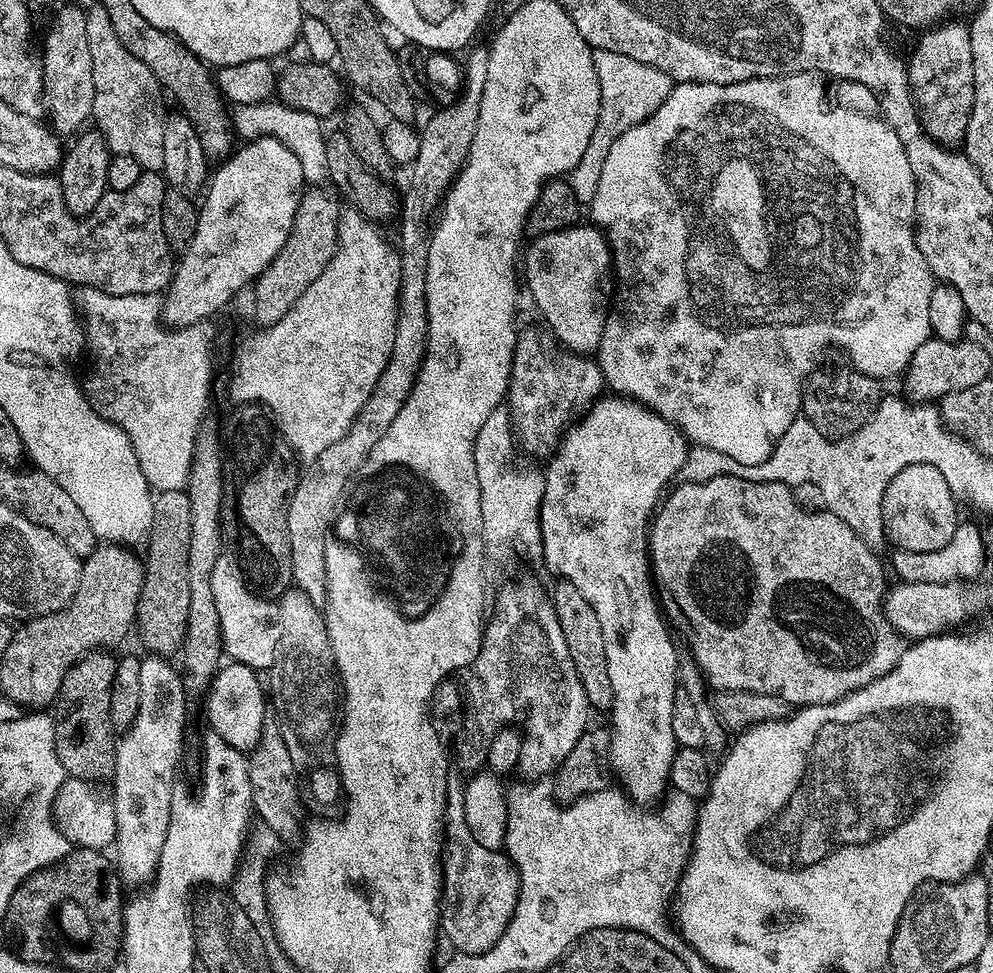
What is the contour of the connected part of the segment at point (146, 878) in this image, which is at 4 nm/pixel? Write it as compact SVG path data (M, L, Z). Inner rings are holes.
M155 654L140 660L141 683L138 718L119 737L116 767L110 777L112 799L116 803L116 838L114 863L125 885L144 886L156 875L162 842L170 826L170 802L176 793L176 771L184 756L184 719L188 700L183 675L171 659Z

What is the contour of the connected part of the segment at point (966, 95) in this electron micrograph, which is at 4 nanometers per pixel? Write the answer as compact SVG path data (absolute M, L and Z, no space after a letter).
M948 18L925 27L912 48L912 57L906 60L908 85L912 91L912 101L916 104L916 113L920 116L920 125L931 140L945 146L956 146L963 141L974 100L974 54L970 54L968 24L954 19Z

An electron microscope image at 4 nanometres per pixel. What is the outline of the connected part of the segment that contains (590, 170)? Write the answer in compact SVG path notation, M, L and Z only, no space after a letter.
M595 50L594 74L598 74L598 86L600 87L600 113L598 114L598 126L594 126L594 135L590 138L590 146L586 146L586 154L578 161L578 166L570 170L566 181L570 190L580 206L590 206L594 202L594 194L598 194L598 178L602 178L602 162L606 162L606 154L610 154L610 146L630 126L638 126L666 98L674 87L674 81L662 70L650 66L646 62L637 62L635 58L626 58L626 54L614 54L614 50Z

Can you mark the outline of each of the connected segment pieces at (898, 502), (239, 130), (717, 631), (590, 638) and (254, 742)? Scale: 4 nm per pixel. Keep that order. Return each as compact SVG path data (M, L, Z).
M906 466L906 470L894 474L894 482L886 486L886 494L882 498L882 518L887 539L892 539L896 548L915 552L938 550L946 546L958 523L952 503L954 497L950 486L946 486L946 478L942 478L934 466Z
M267 102L237 104L231 109L230 115L235 135L241 141L254 140L258 136L278 138L278 142L294 150L294 154L298 156L298 162L302 162L302 174L309 185L320 186L328 180L326 146L324 145L326 132L320 129L321 121L314 114L300 112L297 108L289 108L288 105L279 102Z
M715 476L709 480L689 480L680 482L675 485L663 497L662 503L657 507L654 515L650 520L648 530L648 558L650 561L650 571L654 577L655 587L658 589L658 599L660 607L671 625L676 629L684 624L684 636L688 639L687 651L692 657L692 661L700 667L700 673L704 675L705 681L713 689L725 692L726 690L750 690L758 694L770 694L782 698L789 706L807 706L809 704L829 704L838 698L842 698L846 694L850 694L859 688L865 688L870 682L874 682L878 678L882 678L882 674L886 674L898 662L898 658L904 653L906 647L905 637L895 632L890 626L890 622L884 617L884 593L886 591L886 583L884 584L884 568L880 565L877 553L870 546L866 546L866 542L862 542L862 538L858 538L858 534L854 534L854 530L850 530L850 526L846 526L846 522L842 522L842 518L838 518L831 510L823 510L824 512L807 512L802 505L796 501L796 496L791 487L778 482L766 482L765 480L747 480L746 478L734 478L733 476Z
M557 579L556 589L551 589L552 605L556 607L558 622L562 626L562 634L566 637L566 650L570 650L570 658L574 662L574 670L582 682L582 690L586 690L586 698L593 709L607 713L614 702L614 686L610 686L610 670L606 670L606 642L602 638L602 626L598 622L598 614L594 614L594 606L586 602L582 590L574 586L574 582Z
M231 661L225 663L213 676L206 692L206 714L214 731L227 745L243 753L257 747L266 727L264 718L268 715L266 692L258 680L259 673L245 664Z

